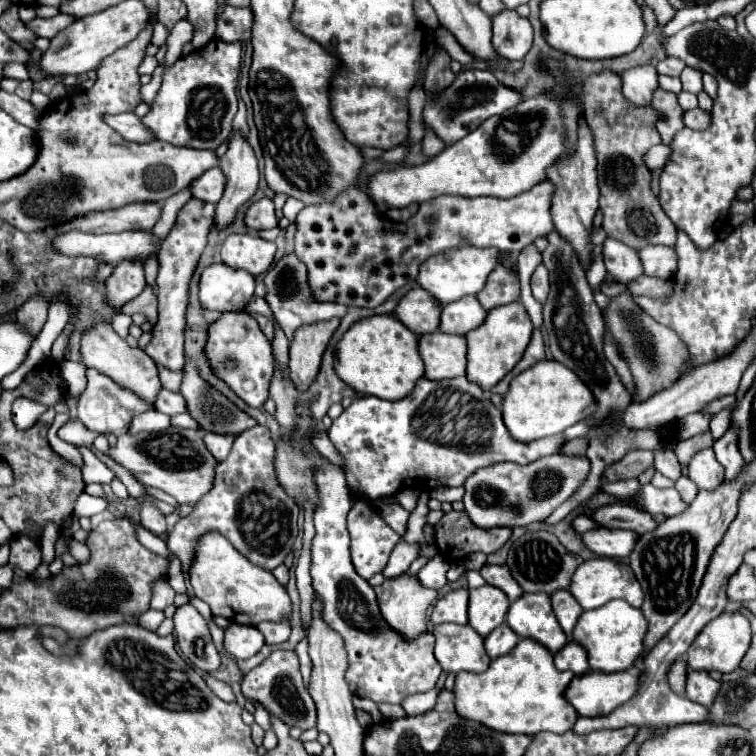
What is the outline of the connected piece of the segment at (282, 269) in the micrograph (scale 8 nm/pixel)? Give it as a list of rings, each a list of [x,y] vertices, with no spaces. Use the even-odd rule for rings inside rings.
[[[295,254],[283,256],[265,276],[265,286],[267,286],[267,302],[273,310],[273,314],[277,316],[281,328],[285,330],[289,342],[295,336],[295,330],[305,326],[305,324],[315,324],[315,322],[323,322],[323,320],[331,320],[331,318],[343,318],[347,314],[345,306],[339,304],[321,304],[317,300],[313,300],[313,294],[309,292],[309,284],[305,280],[305,264],[301,264],[297,260]]]

